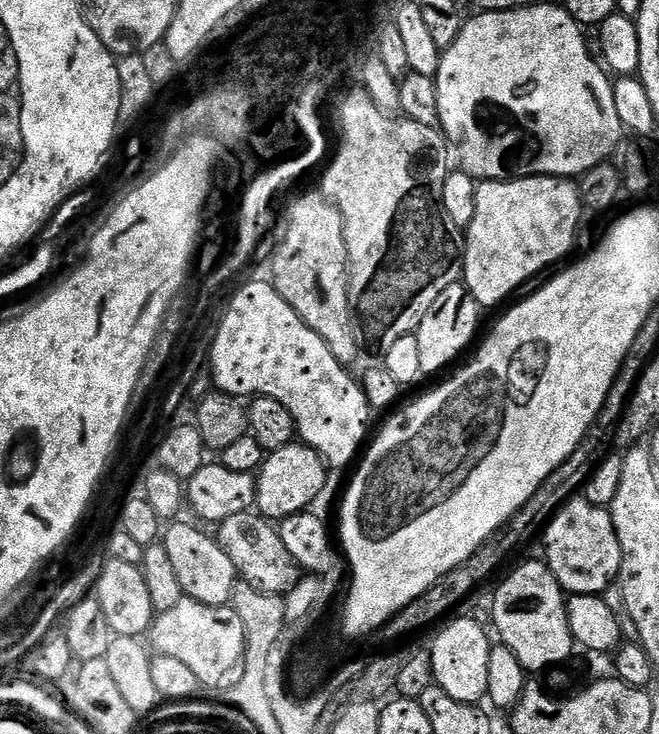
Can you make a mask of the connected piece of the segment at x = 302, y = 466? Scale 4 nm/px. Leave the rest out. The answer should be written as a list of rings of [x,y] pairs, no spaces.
[[[293,442],[282,446],[282,450],[267,453],[256,476],[255,511],[269,522],[279,522],[311,509],[320,491],[327,486],[328,475],[324,459],[309,444]]]

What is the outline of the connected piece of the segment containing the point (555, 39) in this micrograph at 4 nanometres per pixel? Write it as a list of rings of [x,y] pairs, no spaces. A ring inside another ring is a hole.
[[[529,3],[527,8],[509,8],[507,10],[484,10],[472,21],[461,27],[458,38],[448,48],[443,49],[440,57],[440,69],[434,78],[438,94],[440,111],[439,127],[448,141],[451,151],[460,159],[459,171],[471,176],[477,182],[485,180],[514,180],[525,176],[559,176],[561,178],[580,178],[594,166],[607,161],[620,140],[622,125],[615,105],[613,81],[602,67],[597,57],[586,50],[584,33],[566,9],[559,3]]]

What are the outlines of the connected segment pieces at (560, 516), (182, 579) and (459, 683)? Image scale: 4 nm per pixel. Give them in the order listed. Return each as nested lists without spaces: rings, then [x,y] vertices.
[[[583,498],[572,500],[562,508],[547,521],[542,559],[565,593],[574,596],[601,595],[607,588],[613,587],[620,575],[620,547],[611,511],[594,506]]]
[[[173,523],[172,529],[165,531],[162,542],[170,554],[170,563],[174,566],[174,575],[178,577],[178,586],[182,586],[185,597],[206,604],[210,608],[227,605],[238,584],[238,575],[234,563],[226,556],[216,538],[207,536],[203,527],[192,524]]]
[[[456,620],[453,624],[447,624],[445,623],[443,625],[445,628],[437,634],[436,641],[430,645],[430,651],[432,653],[432,675],[435,683],[442,690],[446,690],[446,694],[450,694],[450,698],[454,698],[458,702],[479,705],[488,694],[490,650],[492,649],[493,641],[491,639],[488,640],[483,626],[476,620]]]

